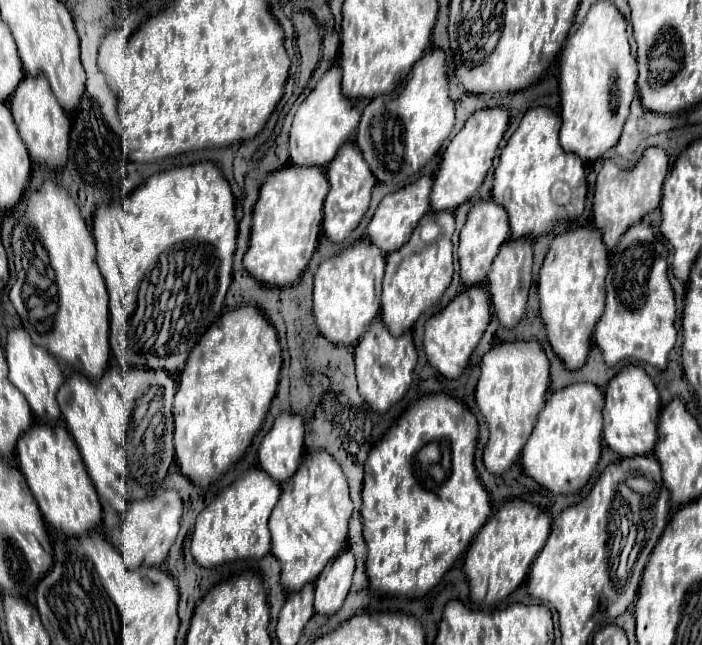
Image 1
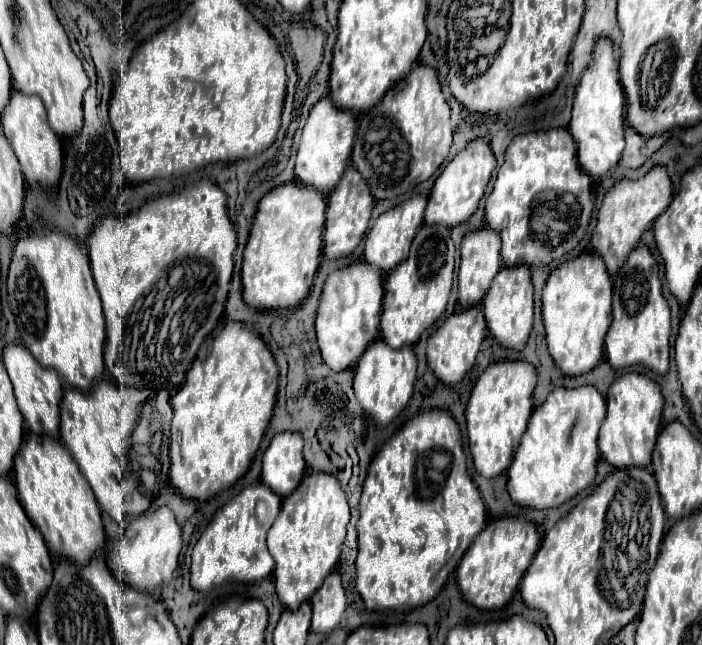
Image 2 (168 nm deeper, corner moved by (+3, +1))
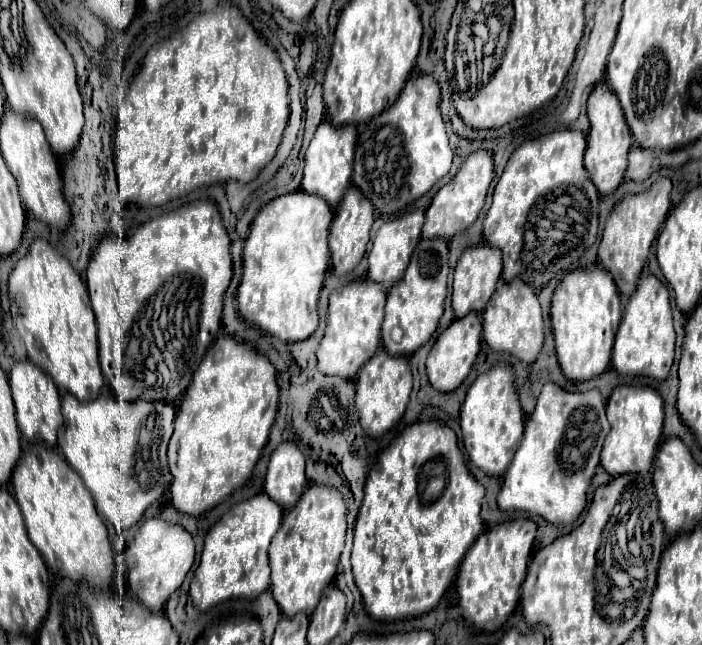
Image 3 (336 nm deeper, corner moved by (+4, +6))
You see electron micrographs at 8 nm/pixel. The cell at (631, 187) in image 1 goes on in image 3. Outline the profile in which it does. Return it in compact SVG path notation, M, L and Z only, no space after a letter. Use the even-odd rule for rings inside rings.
M660 177L648 191L638 193L638 195L626 195L620 205L614 207L610 213L604 231L602 231L602 241L598 247L598 259L600 265L612 273L614 283L618 285L620 293L630 297L632 289L636 289L636 281L640 279L640 273L648 265L650 249L654 241L658 239L658 233L670 213L670 191L672 183L668 177Z

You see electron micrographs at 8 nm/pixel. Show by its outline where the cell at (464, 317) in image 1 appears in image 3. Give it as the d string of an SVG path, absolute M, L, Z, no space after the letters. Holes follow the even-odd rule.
M470 313L462 319L456 319L446 331L442 331L442 335L434 343L426 359L426 373L430 385L440 393L450 393L458 389L474 365L474 359L480 351L480 341L482 341L482 317L478 313Z

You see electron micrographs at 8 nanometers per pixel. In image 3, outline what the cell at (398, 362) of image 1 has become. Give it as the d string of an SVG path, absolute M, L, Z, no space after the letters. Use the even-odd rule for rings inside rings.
M380 349L360 371L356 383L356 411L362 429L370 437L380 437L390 431L404 415L412 393L412 373L406 357L392 357Z

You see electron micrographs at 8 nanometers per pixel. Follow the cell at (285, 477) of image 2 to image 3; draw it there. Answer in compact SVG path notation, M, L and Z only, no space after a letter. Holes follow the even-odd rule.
M280 443L270 457L264 493L284 511L292 509L308 485L304 473L304 455L294 443Z

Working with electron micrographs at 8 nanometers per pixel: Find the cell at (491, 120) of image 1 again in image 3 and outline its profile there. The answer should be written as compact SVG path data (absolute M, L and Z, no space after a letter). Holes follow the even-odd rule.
M476 151L472 153L462 167L458 169L458 173L432 197L432 203L426 211L426 223L422 229L422 237L440 237L444 241L452 241L452 237L456 233L466 231L476 219L480 209L484 207L486 195L488 195L488 187L494 179L494 163L492 163L492 153L488 151Z

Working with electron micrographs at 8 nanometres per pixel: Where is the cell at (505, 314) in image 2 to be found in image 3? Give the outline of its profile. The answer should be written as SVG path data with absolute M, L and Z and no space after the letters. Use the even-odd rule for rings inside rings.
M514 279L508 285L504 281L498 281L496 291L490 297L482 319L484 319L482 337L492 351L514 355L516 359L522 361L524 367L530 367L538 359L544 345L542 309L536 293L522 279Z

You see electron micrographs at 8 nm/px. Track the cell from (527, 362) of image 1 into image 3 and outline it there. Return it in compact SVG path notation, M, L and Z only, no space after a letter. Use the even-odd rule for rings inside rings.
M496 365L490 371L476 377L476 381L470 385L466 393L460 411L460 427L470 461L476 467L480 467L486 475L496 475L496 477L504 475L524 433L524 415L514 389L512 367Z

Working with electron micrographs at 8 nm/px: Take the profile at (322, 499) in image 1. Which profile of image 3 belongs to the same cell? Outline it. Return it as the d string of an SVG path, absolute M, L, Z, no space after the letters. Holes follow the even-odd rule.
M312 483L294 509L290 509L282 527L270 543L270 591L286 617L312 613L320 601L322 589L334 581L340 553L346 539L346 505L336 489Z

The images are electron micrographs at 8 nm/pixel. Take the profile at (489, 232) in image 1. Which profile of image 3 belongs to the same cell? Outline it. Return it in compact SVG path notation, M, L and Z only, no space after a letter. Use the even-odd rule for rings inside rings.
M476 245L468 247L462 257L458 259L456 271L454 271L454 285L452 285L452 309L454 315L466 317L468 313L480 313L484 311L486 303L490 301L490 295L496 289L496 283L502 273L502 253L488 245Z

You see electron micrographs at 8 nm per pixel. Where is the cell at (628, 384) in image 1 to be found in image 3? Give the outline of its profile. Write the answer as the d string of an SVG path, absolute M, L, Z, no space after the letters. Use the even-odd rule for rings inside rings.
M620 385L614 389L612 397L608 399L606 415L612 429L604 441L602 467L612 477L618 477L624 473L646 475L652 469L652 461L662 437L662 423L664 423L662 397L650 387Z

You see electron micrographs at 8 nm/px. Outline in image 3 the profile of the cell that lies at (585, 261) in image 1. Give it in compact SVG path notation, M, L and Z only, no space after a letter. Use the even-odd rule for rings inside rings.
M602 267L568 273L552 297L552 331L562 373L570 381L588 381L602 375L612 357L616 329L622 317L622 299L612 275Z

